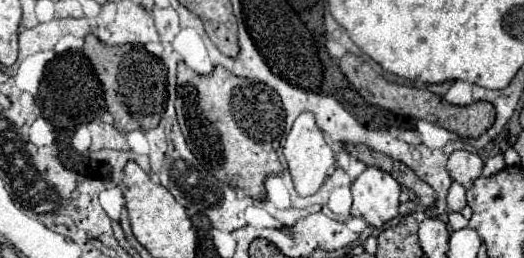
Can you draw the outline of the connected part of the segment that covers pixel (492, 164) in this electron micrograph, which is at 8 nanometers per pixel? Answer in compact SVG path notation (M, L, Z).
M498 154L487 158L484 162L484 167L482 171L482 176L489 177L495 175L499 170L505 168L505 162L503 162L503 155Z

